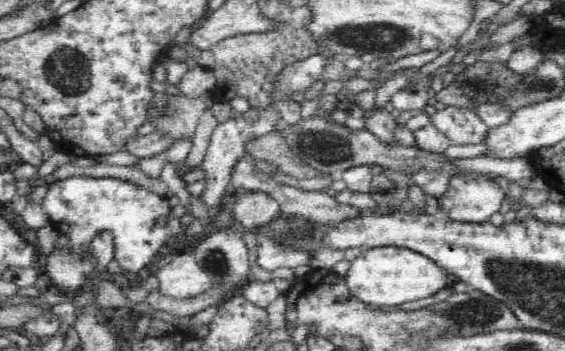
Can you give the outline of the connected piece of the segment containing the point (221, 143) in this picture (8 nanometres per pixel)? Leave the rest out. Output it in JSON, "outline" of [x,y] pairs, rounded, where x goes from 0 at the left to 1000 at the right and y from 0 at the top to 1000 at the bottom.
{"outline":[[[476,299],[476,305],[462,311],[458,339],[446,353],[437,353],[428,333],[421,339],[407,336],[402,348],[386,353],[377,370],[368,422],[365,425],[365,442],[356,470],[358,484],[363,487],[363,536],[350,556],[350,564],[366,587],[370,607],[366,630],[377,630],[389,607],[388,575],[391,573],[391,561],[409,541],[409,487],[419,470],[419,459],[430,453],[437,439],[434,436],[434,413],[444,396],[455,396],[455,390],[483,376],[497,345],[496,319],[488,311],[480,311]]]}

